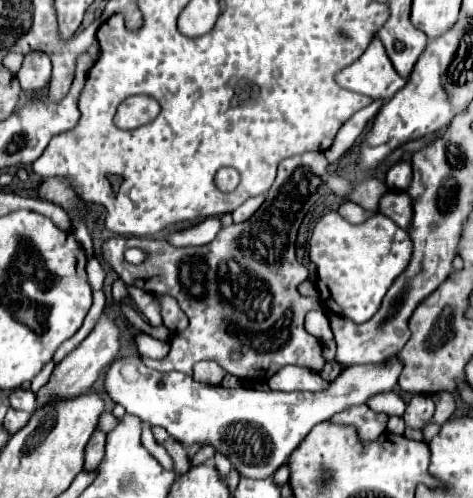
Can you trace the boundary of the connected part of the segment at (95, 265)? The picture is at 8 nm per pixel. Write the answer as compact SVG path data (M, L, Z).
M95 256L89 257L87 261L86 272L91 288L93 291L96 291L102 289L102 285L106 278L106 273L99 260L94 257Z

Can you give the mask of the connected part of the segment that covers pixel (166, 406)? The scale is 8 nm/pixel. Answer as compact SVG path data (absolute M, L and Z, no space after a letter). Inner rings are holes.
M133 355L115 359L109 365L103 389L111 401L125 407L127 413L137 415L147 425L167 429L179 443L187 447L211 445L231 461L241 477L267 479L287 461L315 423L331 419L351 405L361 405L375 393L391 391L397 385L401 367L403 363L397 355L397 359L377 363L377 367L347 367L329 389L321 393L279 393L253 387L225 389L221 385L199 383L177 371L153 371L143 365L139 355Z

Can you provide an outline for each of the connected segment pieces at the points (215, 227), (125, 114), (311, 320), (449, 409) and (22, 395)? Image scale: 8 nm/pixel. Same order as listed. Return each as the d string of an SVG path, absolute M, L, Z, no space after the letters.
M207 217L205 221L197 223L197 225L191 225L183 231L175 231L175 233L169 233L165 237L167 243L171 243L173 247L189 247L189 245L207 245L215 239L215 235L219 233L221 229L221 223L217 217Z
M133 95L119 105L115 115L115 125L121 129L137 129L153 121L157 115L159 115L159 107L153 97Z
M309 311L305 315L305 329L317 337L321 343L327 343L333 339L333 333L331 333L331 327L329 327L329 319L325 317L323 311Z
M437 391L431 395L431 399L435 403L435 415L433 415L431 423L443 425L445 421L449 421L451 413L455 411L455 397L449 391Z
M15 389L15 391L9 393L9 405L13 409L33 413L33 409L35 409L35 393L31 389Z

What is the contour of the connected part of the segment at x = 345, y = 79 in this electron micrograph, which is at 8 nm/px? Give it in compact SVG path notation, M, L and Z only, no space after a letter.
M373 37L365 53L353 65L339 71L335 79L349 91L381 101L389 101L405 85L405 79L393 69L379 37Z

